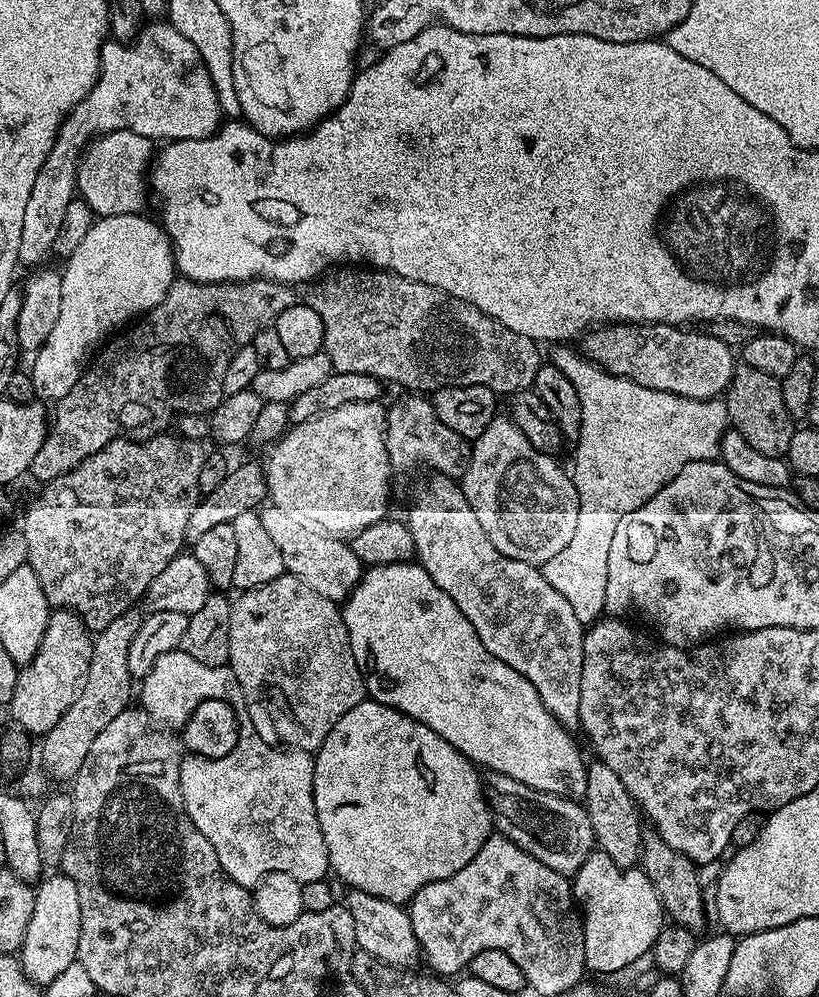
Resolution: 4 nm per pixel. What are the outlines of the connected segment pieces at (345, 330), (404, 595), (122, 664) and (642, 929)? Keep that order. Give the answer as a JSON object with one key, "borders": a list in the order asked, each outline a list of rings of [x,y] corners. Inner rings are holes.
{"borders":[[[[344,266],[339,270],[329,271],[316,286],[316,292],[306,296],[306,302],[314,310],[318,310],[318,318],[322,318],[322,326],[324,327],[324,346],[322,350],[332,359],[332,366],[335,371],[370,374],[381,382],[389,380],[392,384],[401,384],[404,390],[412,394],[431,394],[442,390],[446,386],[486,386],[491,392],[497,394],[503,394],[503,392],[511,394],[531,389],[534,378],[540,369],[542,357],[540,357],[539,350],[536,349],[539,348],[537,341],[526,338],[522,334],[514,334],[514,330],[510,330],[510,326],[502,326],[502,322],[482,314],[482,310],[478,310],[473,304],[467,304],[465,300],[454,298],[440,288],[426,286],[422,282],[402,278],[393,272],[381,272],[367,266]]],[[[419,562],[369,567],[361,575],[360,581],[357,582],[356,588],[349,594],[347,600],[343,601],[342,611],[354,654],[354,662],[364,679],[364,691],[371,699],[378,701],[379,704],[388,704],[394,710],[430,726],[430,730],[434,730],[434,734],[446,738],[446,742],[450,742],[450,746],[457,748],[465,758],[477,766],[483,766],[488,772],[500,772],[503,776],[514,778],[534,790],[548,793],[549,796],[567,796],[577,802],[583,801],[587,784],[586,760],[585,757],[580,757],[580,748],[572,741],[573,733],[569,729],[563,728],[558,722],[558,718],[554,718],[554,714],[550,714],[550,710],[546,710],[542,698],[538,698],[538,690],[534,690],[534,686],[530,686],[530,682],[526,682],[526,678],[522,678],[522,674],[518,674],[518,670],[506,666],[506,662],[494,658],[494,654],[490,654],[490,650],[486,650],[486,646],[482,646],[482,642],[478,638],[474,626],[470,626],[466,614],[462,614],[462,610],[458,610],[454,598],[450,598],[450,594],[446,594],[446,590],[442,590],[438,586],[438,582],[434,582],[434,578],[430,578],[430,574],[426,574],[426,570]]],[[[129,610],[118,614],[110,626],[95,633],[93,656],[90,658],[89,672],[79,687],[77,697],[62,718],[54,724],[54,728],[42,736],[44,745],[40,748],[40,760],[43,771],[56,780],[71,781],[82,770],[82,762],[86,762],[86,754],[90,754],[90,746],[94,746],[94,738],[118,718],[124,709],[129,707],[134,696],[134,678],[130,674],[130,642],[134,642],[134,634],[142,626],[144,616]]],[[[594,850],[572,878],[572,885],[573,897],[580,905],[581,920],[584,922],[584,960],[587,971],[600,974],[618,972],[655,947],[657,936],[666,922],[666,913],[661,906],[660,895],[654,890],[653,883],[643,869],[637,867],[622,869],[608,854]]]]}

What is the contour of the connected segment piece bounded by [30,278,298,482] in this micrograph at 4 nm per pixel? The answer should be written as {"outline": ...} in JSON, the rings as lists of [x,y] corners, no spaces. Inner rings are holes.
{"outline":[[[183,278],[173,280],[166,298],[127,330],[113,335],[84,369],[74,390],[55,401],[56,413],[48,424],[42,450],[38,450],[34,457],[30,476],[39,482],[47,482],[74,470],[74,466],[98,454],[98,450],[121,434],[135,433],[132,431],[139,426],[143,416],[153,416],[151,431],[160,434],[167,429],[164,427],[171,422],[172,416],[210,414],[225,397],[224,379],[230,358],[234,358],[238,350],[249,347],[258,330],[269,327],[282,310],[297,304],[298,296],[292,292],[295,291],[289,285],[259,278],[223,284],[200,284],[197,280]]]}

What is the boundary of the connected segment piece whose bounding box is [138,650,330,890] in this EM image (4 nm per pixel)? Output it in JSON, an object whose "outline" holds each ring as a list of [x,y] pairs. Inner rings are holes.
{"outline":[[[177,650],[162,654],[141,684],[139,707],[161,725],[187,724],[207,700],[224,700],[238,718],[239,740],[234,750],[215,757],[187,755],[179,772],[184,809],[214,847],[227,876],[249,890],[270,873],[288,874],[300,884],[325,879],[330,869],[314,810],[315,759],[300,749],[268,744],[257,734],[232,669],[205,666]]]}

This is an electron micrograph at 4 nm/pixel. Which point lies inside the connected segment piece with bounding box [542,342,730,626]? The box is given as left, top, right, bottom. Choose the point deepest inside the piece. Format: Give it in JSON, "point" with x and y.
{"point":[633,440]}

